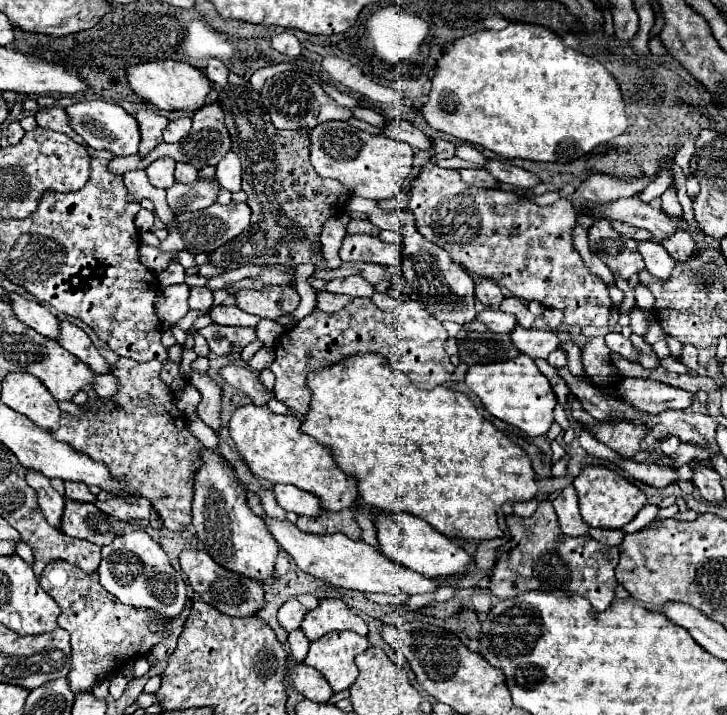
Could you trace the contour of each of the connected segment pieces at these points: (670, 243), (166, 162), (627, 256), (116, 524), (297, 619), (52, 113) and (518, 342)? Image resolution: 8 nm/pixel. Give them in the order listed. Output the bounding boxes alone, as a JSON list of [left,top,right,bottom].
[[661,227,695,261],[147,157,175,189],[589,219,645,279],[59,499,125,547],[277,599,307,633],[35,107,83,143],[511,325,559,359]]

